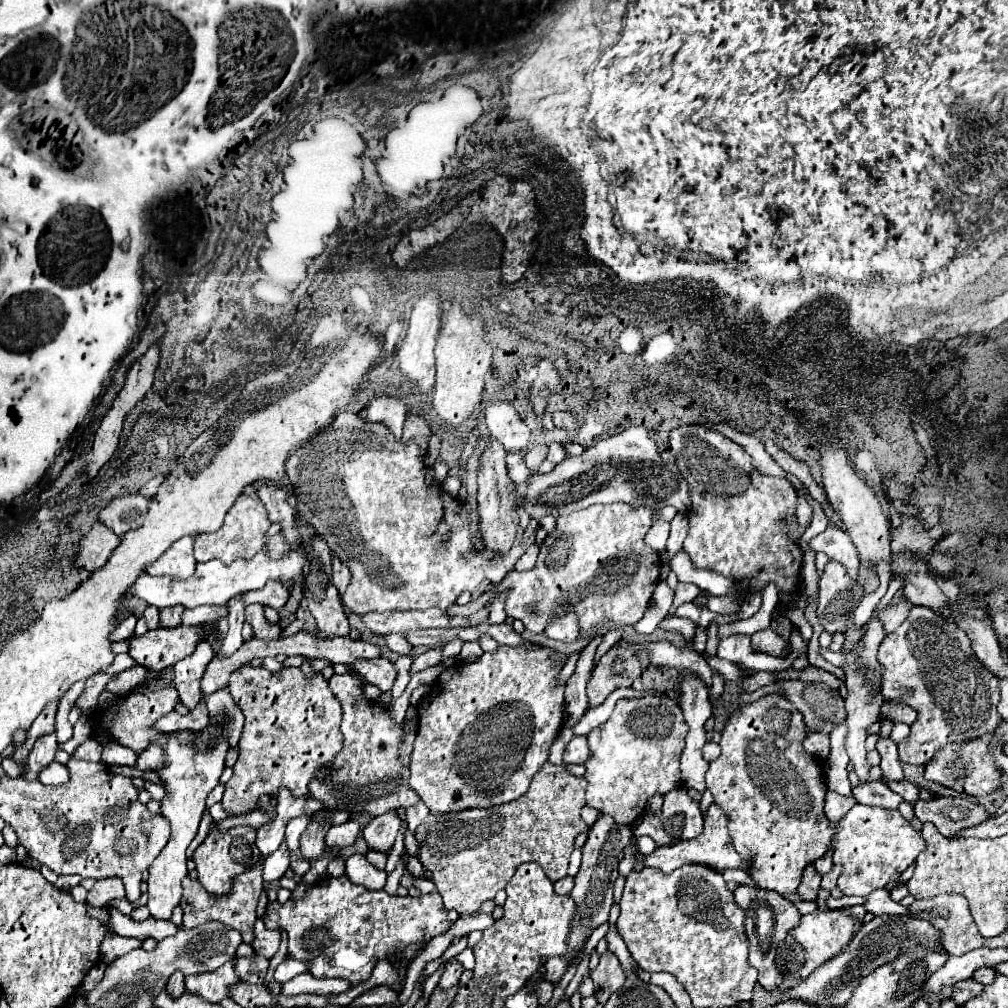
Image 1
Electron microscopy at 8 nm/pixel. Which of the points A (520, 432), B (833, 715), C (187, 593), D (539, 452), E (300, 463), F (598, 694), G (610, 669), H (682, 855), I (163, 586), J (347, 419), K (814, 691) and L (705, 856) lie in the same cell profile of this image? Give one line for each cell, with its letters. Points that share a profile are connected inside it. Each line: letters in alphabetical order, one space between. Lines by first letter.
A
B K
C I
D
E J
F G
H L

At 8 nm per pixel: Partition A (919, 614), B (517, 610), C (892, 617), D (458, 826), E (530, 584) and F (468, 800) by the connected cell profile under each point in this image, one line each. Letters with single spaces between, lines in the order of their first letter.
A
B E
C
D
F

